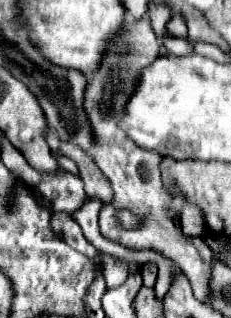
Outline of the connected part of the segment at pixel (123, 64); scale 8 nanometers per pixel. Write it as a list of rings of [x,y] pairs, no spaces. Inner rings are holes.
[[[146,16],[140,20],[128,20],[124,22],[122,30],[114,38],[110,38],[108,50],[84,90],[84,110],[94,140],[94,146],[88,150],[88,154],[92,156],[100,172],[108,178],[114,190],[112,204],[104,204],[100,210],[100,234],[106,240],[118,242],[126,248],[136,248],[136,250],[152,248],[162,252],[188,276],[194,296],[202,300],[208,294],[208,270],[212,266],[212,252],[202,242],[202,238],[186,236],[182,232],[178,212],[172,210],[168,192],[164,190],[160,178],[160,168],[158,168],[160,154],[136,146],[132,138],[118,126],[124,114],[124,106],[128,104],[128,98],[132,96],[140,80],[140,72],[148,64],[152,64],[158,58],[158,54],[160,54],[160,40],[152,30],[150,20]],[[118,210],[130,210],[132,214],[140,216],[142,226],[136,230],[124,230],[116,220]]]

